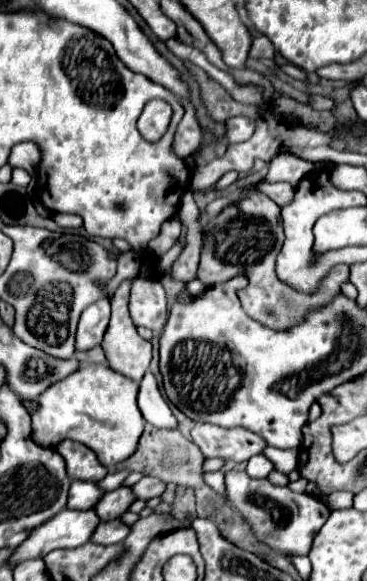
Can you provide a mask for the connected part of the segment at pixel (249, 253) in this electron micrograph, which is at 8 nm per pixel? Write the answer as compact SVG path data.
M252 193L248 199L224 211L224 227L210 227L204 233L198 279L206 287L212 287L236 275L246 275L250 283L248 287L240 289L240 303L248 313L248 317L252 317L254 321L258 321L268 329L276 329L276 331L292 329L300 325L310 311L322 309L336 295L340 295L340 287L350 277L350 267L336 265L332 277L324 281L324 289L320 289L320 293L314 295L296 293L294 289L288 289L288 285L284 285L274 271L276 255L280 253L282 243L284 243L284 229L280 219L280 207L270 197L262 193Z

